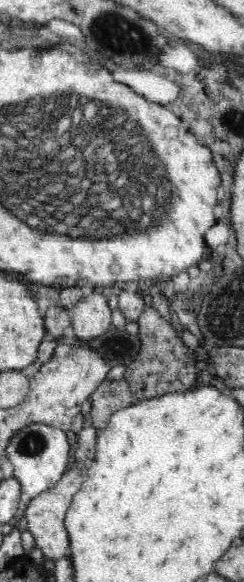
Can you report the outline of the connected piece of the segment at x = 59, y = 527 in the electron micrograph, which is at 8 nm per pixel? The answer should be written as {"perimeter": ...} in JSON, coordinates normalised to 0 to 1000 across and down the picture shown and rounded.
{"perimeter":[[[373,730],[361,735],[332,737],[316,744],[320,766],[307,790],[283,799],[275,809],[262,811],[262,818],[217,838],[172,845],[160,852],[115,863],[107,875],[86,878],[111,893],[115,916],[127,914],[143,924],[143,938],[172,945],[180,955],[217,959],[221,966],[279,954],[287,926],[279,926],[279,912],[262,905],[262,887],[270,887],[295,856],[328,844],[332,832],[352,820],[352,804],[373,799],[373,792],[385,789],[398,741],[402,737]]]}

